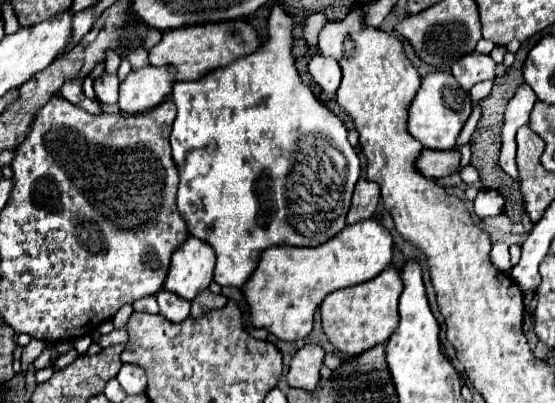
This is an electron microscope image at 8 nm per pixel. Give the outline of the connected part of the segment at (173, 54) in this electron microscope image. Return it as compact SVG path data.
M222 21L222 23L202 23L202 25L188 25L178 27L162 33L162 39L148 51L150 65L172 65L176 69L176 81L196 81L204 73L228 65L260 47L260 37L254 27L246 21Z

